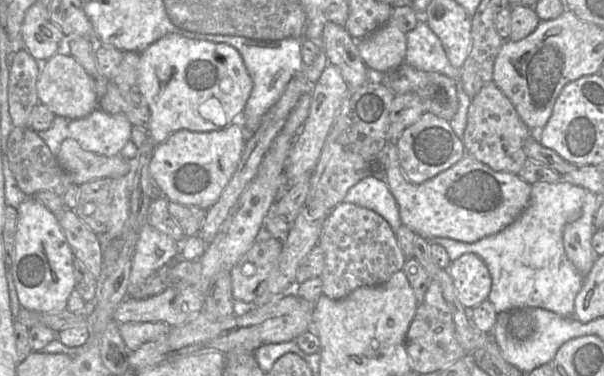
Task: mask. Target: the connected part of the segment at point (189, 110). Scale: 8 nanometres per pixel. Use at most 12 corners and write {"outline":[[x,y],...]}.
{"outline":[[168,34],[136,85],[155,148],[236,123],[253,81],[234,47]]}

